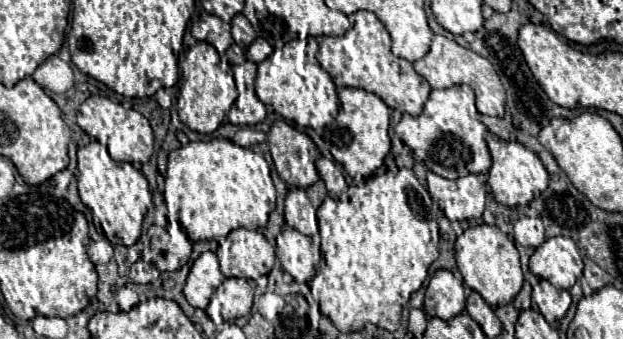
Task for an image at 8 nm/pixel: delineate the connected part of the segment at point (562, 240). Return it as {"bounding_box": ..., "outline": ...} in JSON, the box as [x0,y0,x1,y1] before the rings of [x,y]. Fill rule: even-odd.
{"bounding_box":[529,236,583,288],"outline":[[[567,236],[547,238],[531,256],[529,268],[535,276],[549,280],[555,288],[571,288],[583,272],[583,258],[577,244]]]}

